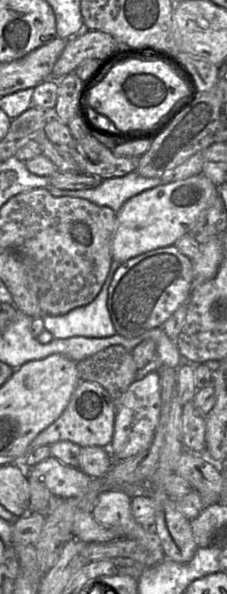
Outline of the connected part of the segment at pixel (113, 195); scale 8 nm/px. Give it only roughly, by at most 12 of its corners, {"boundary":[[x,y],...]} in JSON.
{"boundary":[[135,171],[103,179],[92,189],[61,190],[55,197],[86,199],[117,213],[131,197],[161,185]]}

